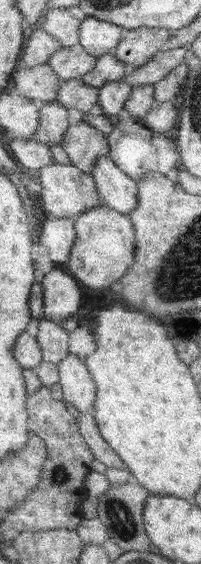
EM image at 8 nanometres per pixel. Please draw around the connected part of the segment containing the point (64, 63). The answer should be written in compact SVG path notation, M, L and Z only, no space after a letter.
M81 43L73 47L64 46L53 55L49 64L63 81L82 80L98 67L98 58Z

